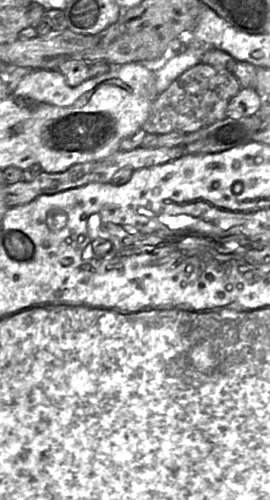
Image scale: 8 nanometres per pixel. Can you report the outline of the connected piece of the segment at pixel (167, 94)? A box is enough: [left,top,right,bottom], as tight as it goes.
[142,63,240,135]

